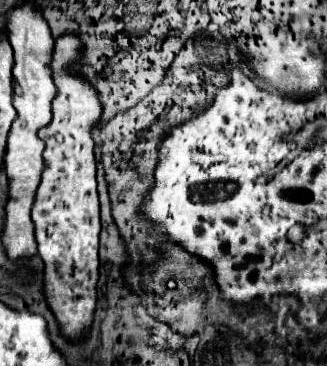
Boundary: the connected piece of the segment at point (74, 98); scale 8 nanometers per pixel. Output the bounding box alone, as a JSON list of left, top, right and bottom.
[32,36,102,338]

